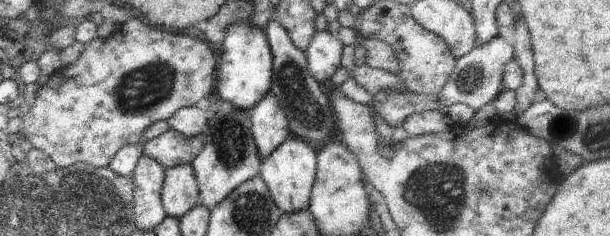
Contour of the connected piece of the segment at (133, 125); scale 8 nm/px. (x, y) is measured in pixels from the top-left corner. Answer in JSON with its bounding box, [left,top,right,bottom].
[19,16,217,169]

